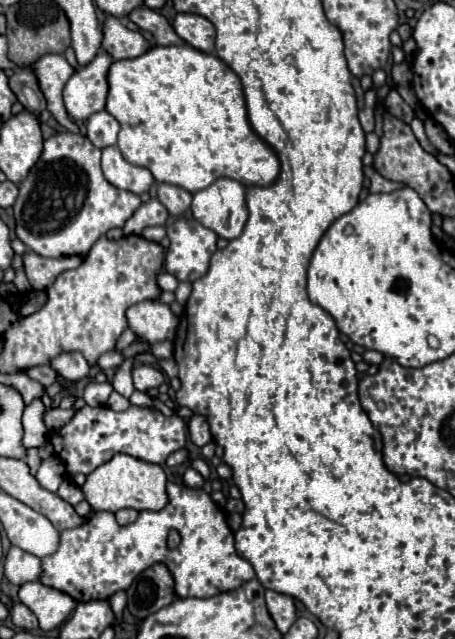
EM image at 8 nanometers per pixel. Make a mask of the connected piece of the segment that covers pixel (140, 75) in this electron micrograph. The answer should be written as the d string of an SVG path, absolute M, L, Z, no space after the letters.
M174 44L174 46L152 46L148 48L142 56L138 58L128 58L128 60L118 60L110 64L108 70L108 98L106 98L106 112L110 112L118 122L120 122L120 132L118 132L118 148L122 152L122 156L136 166L144 166L152 172L152 176L156 178L156 182L168 182L174 186L180 186L188 192L198 192L204 190L206 186L210 186L214 180L226 176L232 180L238 180L242 184L250 184L250 186L264 186L264 184L272 184L280 172L280 164L276 154L272 152L272 148L268 144L264 144L254 130L250 128L248 116L246 116L246 102L244 102L244 92L242 92L242 84L238 84L238 76L236 72L224 64L218 56L214 54L206 54L200 52L188 44Z

